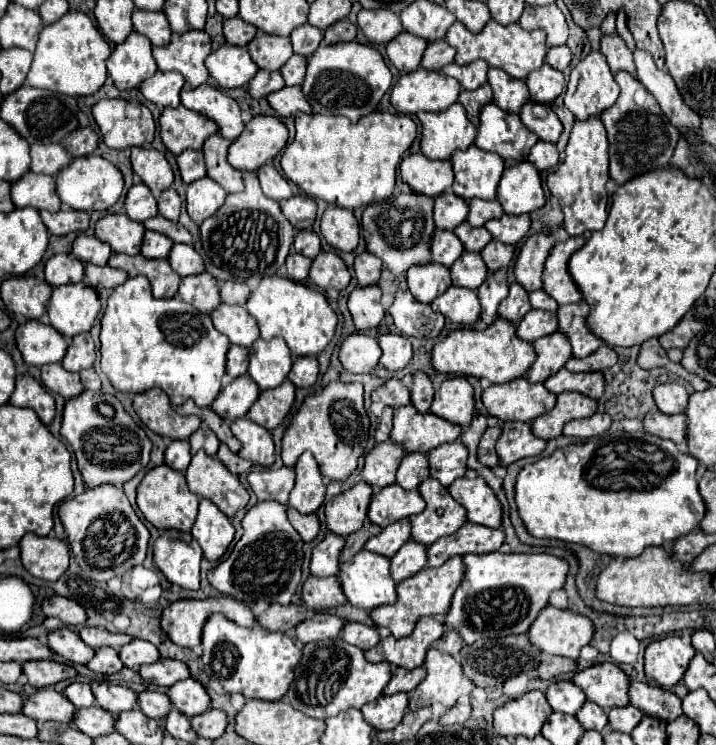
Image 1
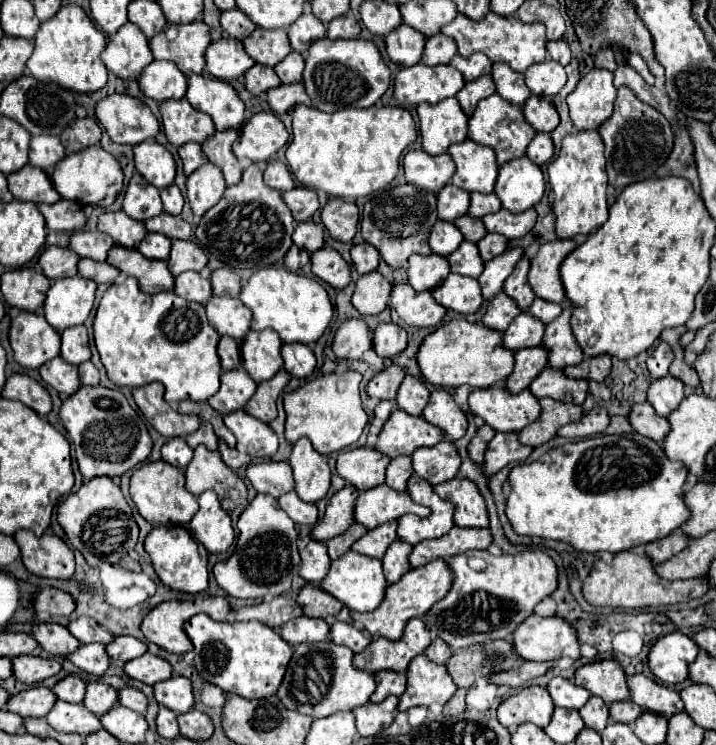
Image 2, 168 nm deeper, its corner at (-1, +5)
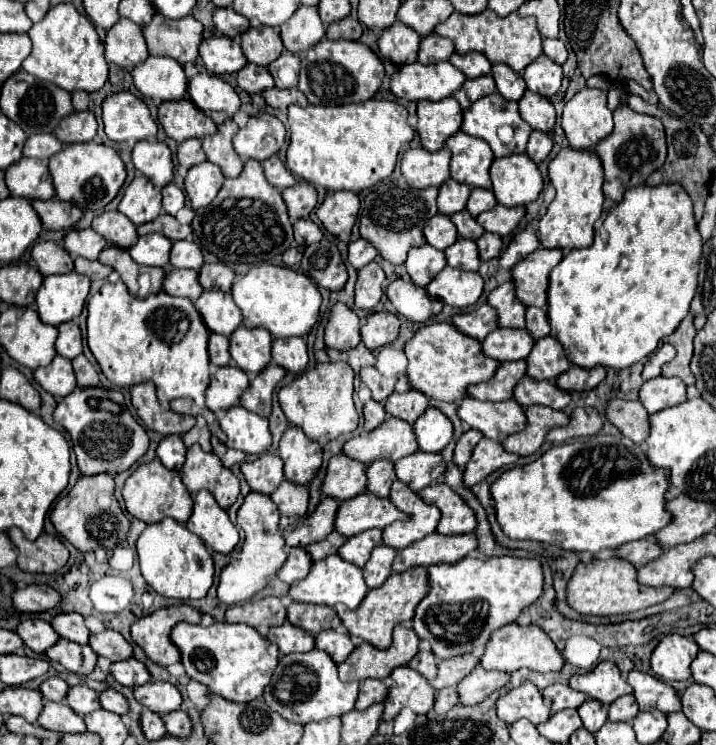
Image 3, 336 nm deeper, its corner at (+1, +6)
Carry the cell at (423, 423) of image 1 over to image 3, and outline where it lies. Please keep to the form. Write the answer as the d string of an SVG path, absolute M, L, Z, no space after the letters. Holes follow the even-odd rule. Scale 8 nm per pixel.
M387 416L385 422L369 434L355 436L343 444L343 454L361 464L375 460L397 462L403 456L417 452L413 428L399 418Z

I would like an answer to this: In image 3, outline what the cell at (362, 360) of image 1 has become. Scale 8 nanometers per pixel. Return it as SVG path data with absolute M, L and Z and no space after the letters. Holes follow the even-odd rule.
M337 302L331 308L327 326L325 326L325 344L327 348L335 350L351 350L361 342L359 334L359 318L357 314L345 306L343 302Z

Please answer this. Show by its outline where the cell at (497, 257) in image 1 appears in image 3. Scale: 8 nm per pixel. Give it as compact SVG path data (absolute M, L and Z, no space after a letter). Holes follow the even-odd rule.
M485 232L479 240L477 240L477 246L479 246L479 256L481 260L493 260L499 256L501 252L501 236L497 234L491 234L491 232Z

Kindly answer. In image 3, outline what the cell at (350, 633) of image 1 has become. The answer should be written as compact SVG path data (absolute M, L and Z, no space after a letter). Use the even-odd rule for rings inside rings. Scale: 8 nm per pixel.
M325 630L325 632L317 634L315 648L317 650L325 650L333 658L333 662L341 664L353 652L355 646L353 646L349 634L339 634L335 630Z

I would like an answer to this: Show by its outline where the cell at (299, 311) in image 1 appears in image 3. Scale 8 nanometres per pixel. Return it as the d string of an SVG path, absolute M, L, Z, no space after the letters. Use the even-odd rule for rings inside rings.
M273 264L253 266L241 280L233 282L231 294L243 314L241 324L245 328L265 328L273 338L305 336L315 326L321 306L321 294L309 276Z

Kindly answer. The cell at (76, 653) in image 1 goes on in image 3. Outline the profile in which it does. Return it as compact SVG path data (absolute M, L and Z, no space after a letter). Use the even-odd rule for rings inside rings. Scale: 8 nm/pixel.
M27 618L27 620L23 620L17 626L15 632L21 636L23 644L29 646L37 654L43 654L47 648L51 648L59 640L59 636L51 628L51 624L41 620L41 618L37 618L37 620L35 618Z

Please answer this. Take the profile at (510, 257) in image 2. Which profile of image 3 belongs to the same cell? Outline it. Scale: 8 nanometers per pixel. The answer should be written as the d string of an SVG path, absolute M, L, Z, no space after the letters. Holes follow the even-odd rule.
M527 224L521 232L517 232L513 236L509 248L499 258L499 268L501 270L511 270L519 260L523 260L525 256L529 256L537 248L539 248L539 242L537 242L535 228L533 228L533 224Z

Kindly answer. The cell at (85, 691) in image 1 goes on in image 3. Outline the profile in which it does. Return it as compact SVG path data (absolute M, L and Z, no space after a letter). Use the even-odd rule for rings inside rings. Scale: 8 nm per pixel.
M53 676L53 678L47 678L47 680L41 684L39 690L41 690L43 698L53 700L53 702L63 702L69 686L67 686L59 676Z

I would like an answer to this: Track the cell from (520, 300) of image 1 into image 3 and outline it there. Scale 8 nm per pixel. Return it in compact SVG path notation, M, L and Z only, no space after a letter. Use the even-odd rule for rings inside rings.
M483 304L471 312L465 312L465 314L455 314L451 318L453 326L463 332L465 336L469 338L475 338L475 340L483 340L489 332L493 332L497 328L497 312Z

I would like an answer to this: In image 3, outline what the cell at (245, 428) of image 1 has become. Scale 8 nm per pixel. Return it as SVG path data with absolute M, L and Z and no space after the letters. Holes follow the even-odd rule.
M233 406L219 420L221 430L227 434L227 446L243 450L245 454L259 456L271 446L271 432L267 420L259 414L245 410L243 406Z

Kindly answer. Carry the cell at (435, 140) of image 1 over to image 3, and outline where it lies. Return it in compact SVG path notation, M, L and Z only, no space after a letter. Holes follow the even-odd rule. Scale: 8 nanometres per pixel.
M449 96L439 102L419 100L417 116L419 116L417 132L421 136L421 144L423 148L435 152L443 148L449 136L460 130L463 110L461 106L457 106L457 100Z

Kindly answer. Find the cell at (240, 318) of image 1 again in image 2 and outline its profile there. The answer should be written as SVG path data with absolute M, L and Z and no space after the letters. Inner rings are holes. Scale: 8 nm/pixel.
M213 295L207 303L207 317L219 335L227 335L239 341L251 329L251 311L247 311L247 307L243 307L237 297Z

